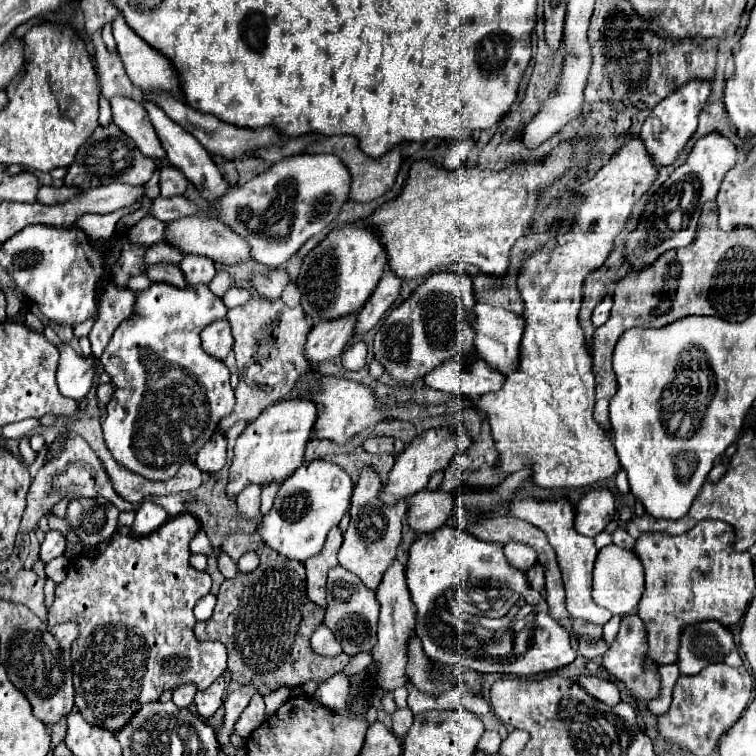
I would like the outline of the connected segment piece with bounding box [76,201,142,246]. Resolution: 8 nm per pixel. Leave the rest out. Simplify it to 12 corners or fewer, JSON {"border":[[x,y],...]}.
{"border":[[142,201],[112,214],[84,214],[76,226],[86,230],[96,246],[116,234],[116,222],[137,211]]}

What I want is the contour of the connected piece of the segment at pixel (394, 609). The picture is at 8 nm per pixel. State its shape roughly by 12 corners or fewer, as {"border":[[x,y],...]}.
{"border":[[404,564],[376,588],[380,608],[372,658],[382,690],[410,682],[408,640],[416,628]]}

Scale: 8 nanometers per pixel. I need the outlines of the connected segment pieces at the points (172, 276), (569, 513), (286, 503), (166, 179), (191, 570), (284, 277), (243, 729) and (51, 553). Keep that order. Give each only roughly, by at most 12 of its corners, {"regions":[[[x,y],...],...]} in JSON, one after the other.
{"regions":[[[154,264],[146,276],[152,282],[166,282],[186,288],[184,274],[174,264]],[[514,490],[512,516],[534,524],[558,556],[570,618],[604,626],[592,596],[596,546],[574,528],[568,498]],[[304,462],[256,532],[286,558],[324,548],[350,504],[342,466]],[[160,160],[160,196],[184,196],[188,178]],[[170,518],[68,564],[74,704],[122,728],[226,670],[198,642],[200,524]],[[286,270],[252,276],[254,288],[268,300],[280,298],[288,286]],[[254,694],[236,722],[236,732],[248,736],[264,722],[264,700]],[[48,530],[40,546],[40,558],[50,562],[66,550],[64,536]]]}

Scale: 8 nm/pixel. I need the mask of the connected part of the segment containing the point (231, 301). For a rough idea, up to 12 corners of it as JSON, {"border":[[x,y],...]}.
{"border":[[234,286],[222,298],[228,308],[246,304],[250,290]]}

